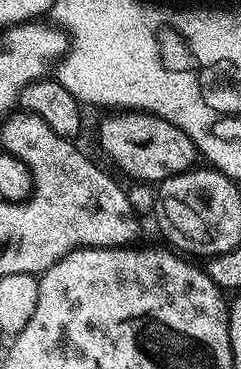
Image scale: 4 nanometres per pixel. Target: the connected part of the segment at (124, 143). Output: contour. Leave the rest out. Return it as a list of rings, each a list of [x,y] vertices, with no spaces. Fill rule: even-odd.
[[[117,110],[97,128],[97,140],[105,156],[125,176],[133,180],[160,182],[180,172],[187,172],[198,163],[197,147],[171,122],[150,112]]]

